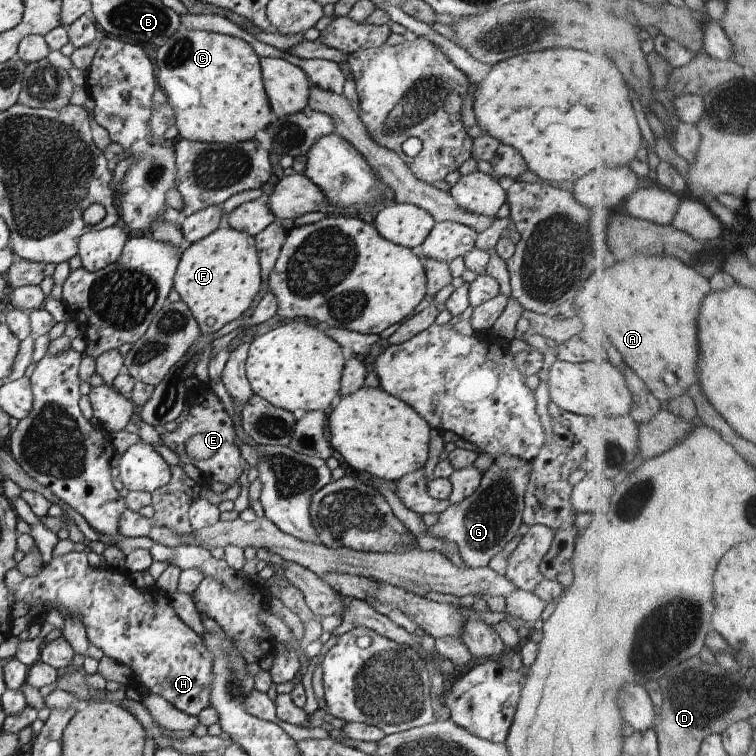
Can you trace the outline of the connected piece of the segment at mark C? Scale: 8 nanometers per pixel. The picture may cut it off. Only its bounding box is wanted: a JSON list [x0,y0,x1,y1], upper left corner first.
[158,26,274,143]

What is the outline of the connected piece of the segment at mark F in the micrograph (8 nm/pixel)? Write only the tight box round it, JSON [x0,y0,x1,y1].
[173,224,260,336]

